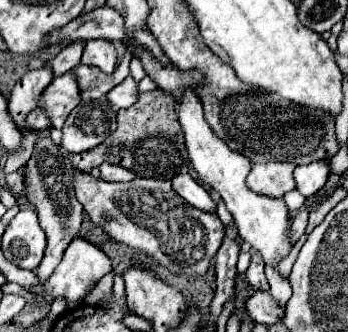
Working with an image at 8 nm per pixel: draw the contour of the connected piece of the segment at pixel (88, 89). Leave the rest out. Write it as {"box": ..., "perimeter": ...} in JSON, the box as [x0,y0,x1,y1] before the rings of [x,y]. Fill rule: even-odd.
{"box":[73,52,131,100],"perimeter":[[[125,52],[117,70],[109,76],[97,70],[95,66],[85,66],[85,64],[75,66],[73,72],[77,74],[77,86],[79,86],[81,100],[97,100],[105,96],[113,86],[123,82],[129,76],[129,60],[131,60],[131,52]]]}

